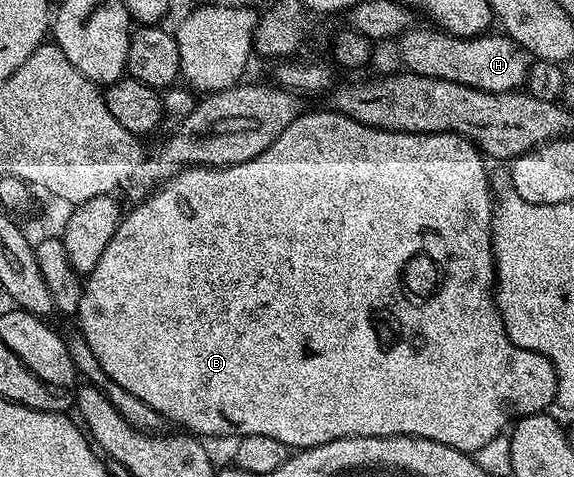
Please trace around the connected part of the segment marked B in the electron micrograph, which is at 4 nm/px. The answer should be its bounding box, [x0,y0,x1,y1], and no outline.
[76,111,558,454]

